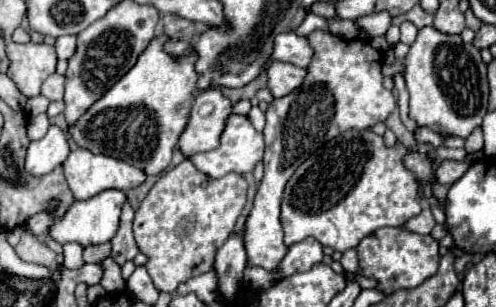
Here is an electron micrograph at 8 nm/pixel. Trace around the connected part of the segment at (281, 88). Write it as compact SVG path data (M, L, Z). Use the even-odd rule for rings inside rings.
M272 61L268 67L268 89L274 97L284 97L298 89L306 79L306 69L284 61Z

